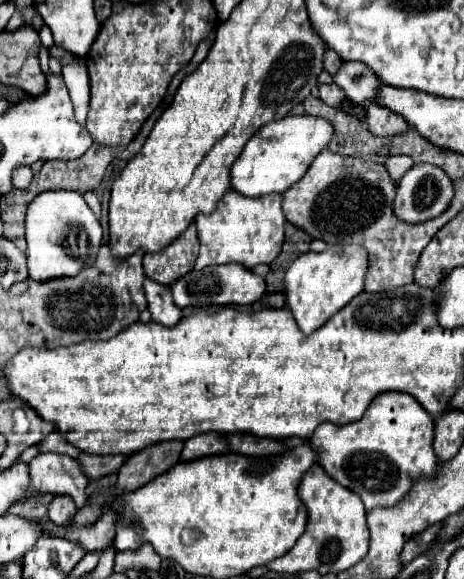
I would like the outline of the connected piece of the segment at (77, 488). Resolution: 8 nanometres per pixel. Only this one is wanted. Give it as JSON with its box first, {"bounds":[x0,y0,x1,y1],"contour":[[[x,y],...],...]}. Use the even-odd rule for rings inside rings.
{"bounds":[29,454,87,508],"contour":[[[39,454],[29,464],[31,470],[31,484],[29,490],[33,497],[38,497],[47,492],[53,494],[69,494],[77,508],[87,502],[85,486],[87,476],[79,460],[63,454]]]}

